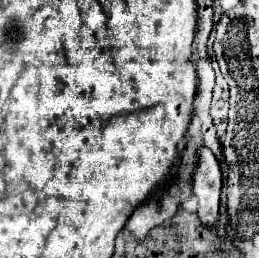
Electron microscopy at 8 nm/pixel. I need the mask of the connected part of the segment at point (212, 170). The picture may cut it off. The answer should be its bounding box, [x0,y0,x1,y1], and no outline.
[193,159,223,229]

